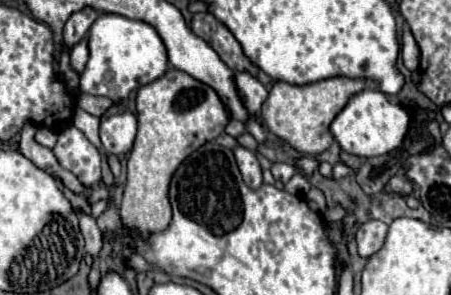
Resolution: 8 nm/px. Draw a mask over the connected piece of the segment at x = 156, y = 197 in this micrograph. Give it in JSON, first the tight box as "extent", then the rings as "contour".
{"extent":[121,68,231,236],"contour":[[[169,68],[161,78],[139,90],[137,112],[139,130],[127,164],[129,174],[121,202],[121,218],[127,228],[147,236],[169,226],[171,210],[167,188],[177,166],[199,146],[215,140],[229,124],[231,114],[211,86],[175,68]]]}

